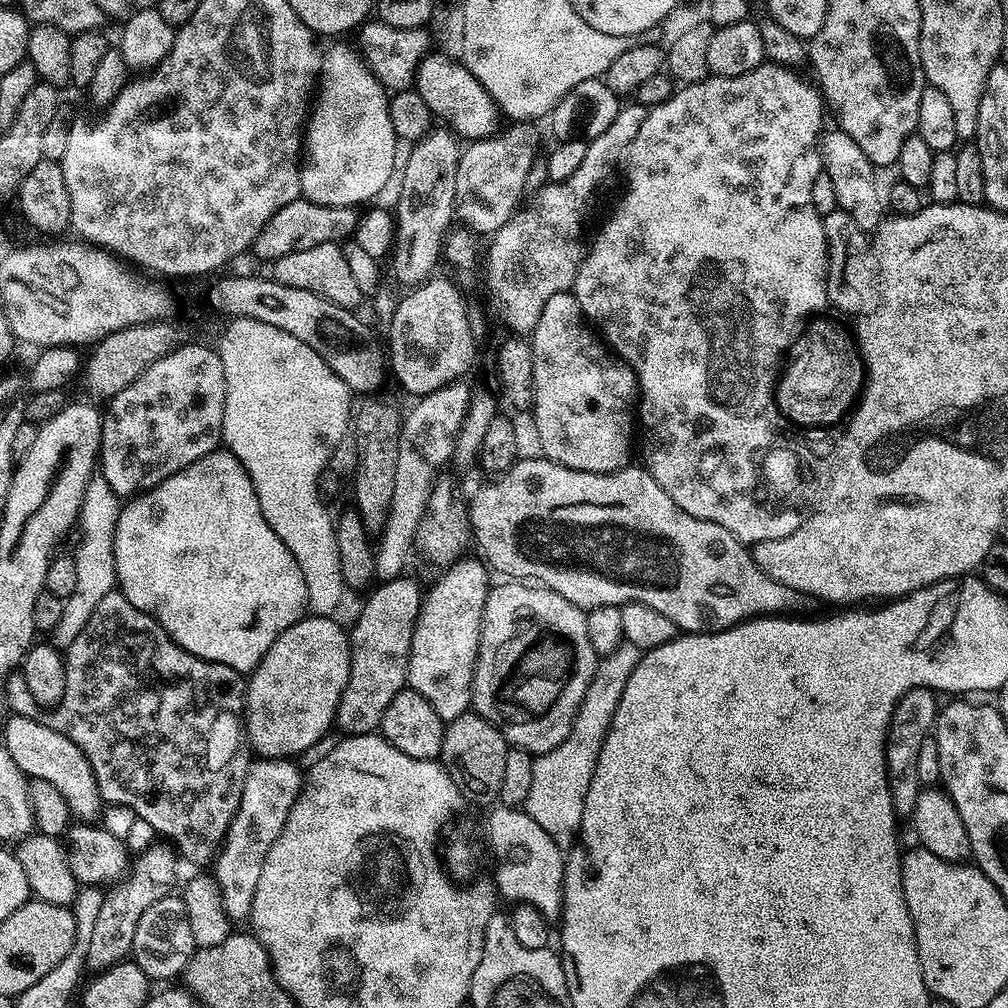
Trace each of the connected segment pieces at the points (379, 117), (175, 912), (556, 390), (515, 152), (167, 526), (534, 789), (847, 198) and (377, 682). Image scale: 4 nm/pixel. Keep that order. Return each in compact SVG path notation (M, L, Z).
M336 44L332 49L325 51L323 53L322 59L320 61L320 79L318 81L318 91L314 96L314 107L311 109L308 123L306 125L306 135L302 141L302 163L300 165L300 196L305 200L309 200L310 202L318 202L322 206L346 206L347 208L351 208L353 206L361 206L360 204L367 205L369 202L367 200L372 200L376 195L379 194L380 191L383 190L384 187L388 184L388 179L392 176L392 171L396 168L396 144L398 145L398 137L394 134L394 126L390 122L390 114L388 113L388 97L389 93L386 91L385 85L380 83L380 79L376 76L376 73L372 71L369 65L365 64L363 59L359 55L356 55L354 52L352 54L351 50L348 48L343 48L342 45Z
M169 894L158 898L146 910L142 910L142 918L138 918L138 927L134 933L134 942L130 953L131 959L148 975L149 981L164 980L160 982L172 982L176 975L183 973L192 960L194 953L198 951L194 942L194 934L190 930L190 918L186 914L186 906L179 895Z
M571 291L554 294L542 309L542 318L530 334L534 354L531 415L536 415L536 436L545 457L583 472L617 472L629 463L634 436L634 401L638 396L636 373L606 347L590 327Z
M516 122L495 136L473 140L461 151L456 183L455 215L460 216L478 232L495 234L521 207L528 175L540 152L540 136L528 122Z
M217 450L198 458L190 466L186 466L178 474L166 478L157 488L143 493L137 498L125 503L120 510L120 517L116 523L114 534L114 562L116 563L116 583L118 590L138 610L148 616L153 616L166 630L166 634L179 648L186 649L203 660L218 662L230 666L235 672L241 674L252 673L260 665L260 659L274 646L274 642L290 626L303 620L308 607L308 580L302 578L300 563L294 558L292 549L284 545L284 540L270 530L262 510L258 506L258 494L246 474L246 470L227 450Z
M625 642L609 656L603 657L596 665L596 673L566 742L534 759L530 795L526 797L522 807L530 814L530 818L534 818L534 822L538 822L538 826L542 826L542 830L546 830L546 834L550 834L550 838L554 838L559 848L571 849L580 835L582 810L586 806L586 790L590 790L590 782L598 766L602 742L614 718L614 710L618 710L618 702L622 702L622 690L626 690L626 682L630 679L630 674L634 674L634 666L638 666L641 655L641 648Z
M839 130L825 131L819 149L822 157L822 170L830 174L830 182L834 182L834 194L839 211L850 214L850 218L858 222L861 233L875 233L886 219L886 200L882 195L882 188L876 185L878 172L870 162L870 158L862 154L858 142L854 142L850 134Z
M403 574L393 580L377 583L367 593L368 601L365 602L364 609L357 614L356 625L350 628L352 666L346 690L336 711L336 724L356 736L364 736L367 732L375 733L382 722L382 714L386 714L386 706L390 706L390 702L394 702L394 698L408 684L408 659L422 603L422 588L420 592L419 586L408 576Z

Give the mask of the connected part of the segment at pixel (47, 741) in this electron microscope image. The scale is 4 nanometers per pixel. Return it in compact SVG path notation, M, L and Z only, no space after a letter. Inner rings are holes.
M15 714L9 715L8 719L3 721L4 740L3 747L10 750L10 758L18 762L18 766L23 770L24 775L34 780L45 780L50 782L66 798L68 808L73 815L81 821L92 822L97 818L102 801L98 782L94 778L94 770L90 770L90 762L70 738L58 734L58 730L50 730L40 720L34 718L22 718Z

